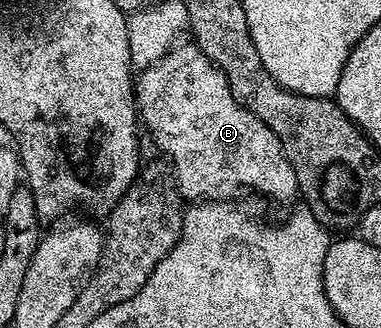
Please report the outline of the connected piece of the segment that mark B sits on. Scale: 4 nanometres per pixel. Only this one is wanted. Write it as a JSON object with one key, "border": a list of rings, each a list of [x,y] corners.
{"border":[[[175,44],[174,48],[156,63],[152,63],[148,68],[141,70],[136,77],[134,96],[136,98],[136,112],[141,124],[144,126],[145,132],[147,129],[147,131],[154,136],[154,145],[163,153],[159,154],[172,166],[172,172],[178,186],[178,191],[187,202],[197,203],[203,199],[208,201],[233,202],[235,199],[242,199],[238,197],[248,196],[249,193],[259,193],[260,196],[271,197],[274,201],[290,201],[293,197],[297,198],[299,196],[298,184],[296,183],[296,171],[292,171],[292,163],[288,163],[288,159],[282,150],[280,139],[276,139],[274,132],[272,132],[255,113],[248,111],[235,99],[232,93],[232,87],[228,87],[228,79],[224,77],[217,66],[211,63],[208,59],[208,55],[198,49],[196,44]]]}

